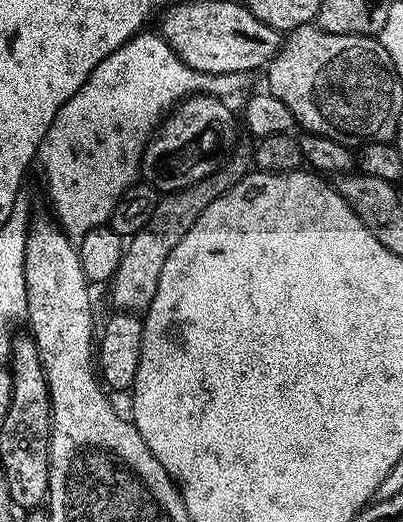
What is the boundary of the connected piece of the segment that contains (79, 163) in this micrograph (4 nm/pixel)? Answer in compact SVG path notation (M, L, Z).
M150 29L143 30L141 33L134 35L127 43L120 45L120 49L108 53L108 57L104 57L104 61L100 61L100 65L96 65L92 69L88 81L84 81L84 85L81 89L56 113L56 117L52 121L52 125L48 129L48 133L44 137L41 147L38 149L37 158L40 160L40 163L42 159L42 171L46 174L46 191L50 194L50 199L53 202L52 205L57 213L55 213L55 216L62 230L71 238L79 239L88 229L103 226L109 220L112 209L118 204L119 197L139 178L142 151L146 147L146 144L150 142L150 136L158 130L159 123L162 122L164 116L175 104L199 93L203 95L230 97L226 95L236 94L237 91L245 85L246 79L247 76L241 71L237 71L236 73L224 73L223 75L209 75L208 73L200 73L196 69L192 69L175 53L168 45L168 41L162 38L161 34L154 32L153 35Z

